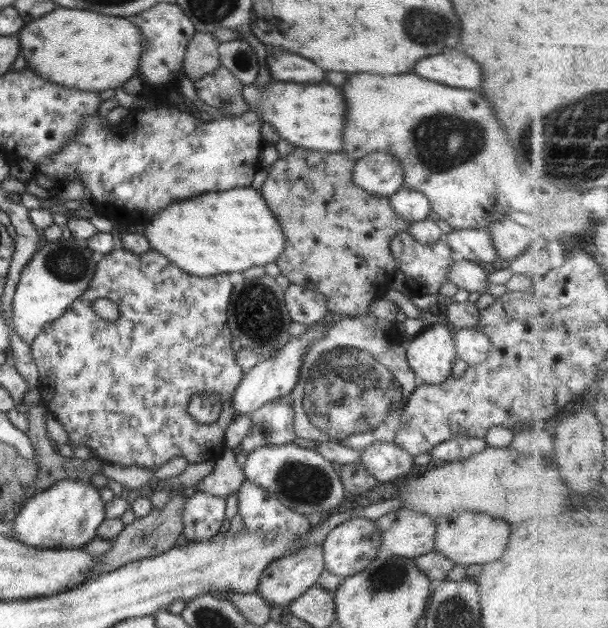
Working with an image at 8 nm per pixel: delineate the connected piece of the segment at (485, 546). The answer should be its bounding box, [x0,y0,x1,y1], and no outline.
[433,512,512,567]

